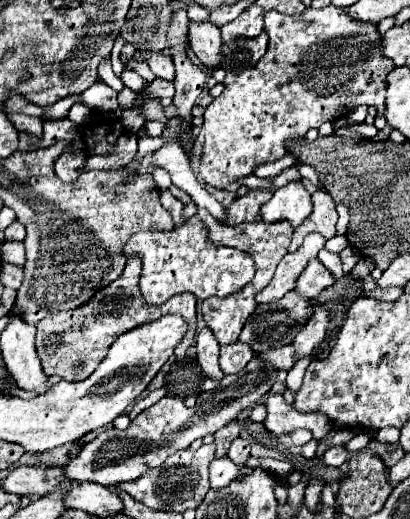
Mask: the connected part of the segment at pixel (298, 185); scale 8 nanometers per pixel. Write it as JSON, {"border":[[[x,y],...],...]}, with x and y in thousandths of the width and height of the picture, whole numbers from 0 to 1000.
{"border":[[[705,351],[700,358],[680,362],[666,382],[637,401],[637,416],[646,428],[710,428],[724,439],[763,405],[759,378],[749,374],[739,351]]]}

